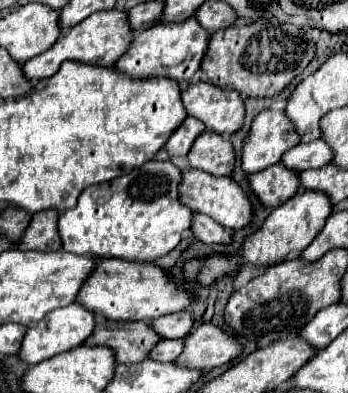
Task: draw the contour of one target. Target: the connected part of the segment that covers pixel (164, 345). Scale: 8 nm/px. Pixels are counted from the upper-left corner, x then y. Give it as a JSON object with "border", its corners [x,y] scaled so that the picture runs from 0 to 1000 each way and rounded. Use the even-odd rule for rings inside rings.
{"border":[[[460,865],[425,901],[448,921],[494,921],[523,896],[523,865]]]}

